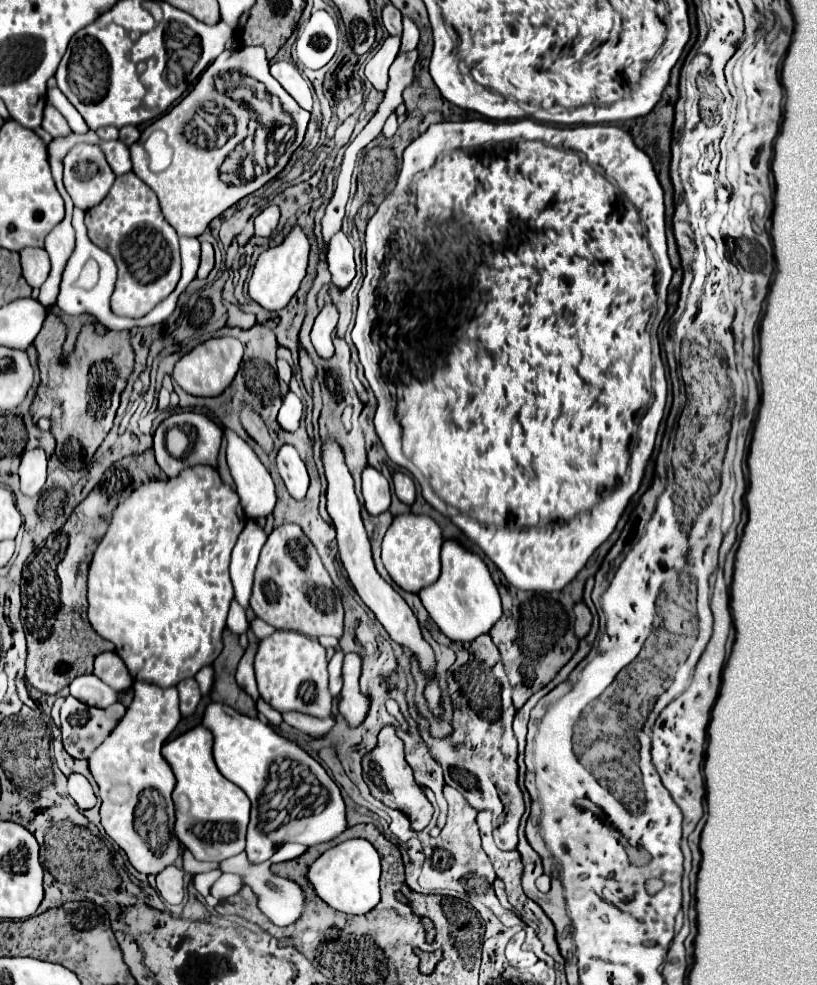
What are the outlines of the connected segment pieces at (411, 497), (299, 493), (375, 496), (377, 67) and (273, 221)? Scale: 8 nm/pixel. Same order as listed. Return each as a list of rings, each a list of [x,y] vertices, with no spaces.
[[[395,472],[393,474],[393,486],[395,486],[395,494],[401,502],[405,504],[413,504],[415,502],[415,484],[409,476],[405,476],[403,472]]]
[[[281,446],[281,450],[277,452],[277,468],[279,474],[289,490],[289,494],[295,500],[303,500],[309,488],[309,476],[307,476],[307,468],[303,464],[303,460],[299,458],[297,450],[293,446]]]
[[[371,466],[363,470],[363,498],[369,514],[381,514],[391,504],[391,488],[387,478]]]
[[[387,36],[387,40],[381,46],[381,50],[369,60],[369,64],[365,68],[367,80],[381,92],[385,92],[385,88],[387,88],[387,72],[389,72],[393,60],[397,58],[399,46],[401,46],[401,38],[399,36]]]
[[[275,204],[267,206],[257,218],[255,218],[255,236],[271,236],[279,222],[279,208]]]

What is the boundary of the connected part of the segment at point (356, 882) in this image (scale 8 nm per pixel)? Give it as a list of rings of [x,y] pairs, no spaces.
[[[353,838],[353,840],[341,842],[335,848],[329,848],[323,856],[319,856],[311,864],[311,882],[315,886],[315,892],[331,908],[345,912],[345,914],[365,914],[377,906],[381,898],[379,896],[379,874],[381,874],[379,854],[369,842],[361,838]]]

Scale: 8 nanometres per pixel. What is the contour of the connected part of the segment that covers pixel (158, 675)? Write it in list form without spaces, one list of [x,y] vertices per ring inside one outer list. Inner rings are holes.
[[[211,466],[187,468],[177,478],[167,480],[167,482],[159,482],[159,480],[147,482],[147,484],[139,486],[129,496],[129,500],[125,500],[123,504],[117,506],[117,510],[113,512],[111,526],[109,526],[107,534],[103,536],[103,540],[99,542],[93,562],[91,562],[91,568],[89,568],[89,594],[87,594],[89,612],[87,614],[89,614],[91,626],[103,638],[107,638],[115,644],[117,656],[125,662],[125,666],[135,682],[147,682],[147,684],[155,684],[161,688],[171,688],[171,686],[177,686],[185,678],[193,678],[203,666],[211,666],[215,662],[215,658],[221,654],[225,620],[227,620],[227,612],[229,612],[229,602],[233,600],[233,586],[229,580],[229,556],[231,556],[233,544],[237,542],[243,528],[245,528],[245,512],[239,506],[237,492],[231,490],[229,486],[225,486],[219,478],[219,472],[213,470]]]

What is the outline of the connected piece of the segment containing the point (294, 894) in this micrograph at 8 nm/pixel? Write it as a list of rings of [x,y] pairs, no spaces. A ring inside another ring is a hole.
[[[245,852],[229,858],[229,860],[223,860],[221,862],[221,870],[223,872],[233,872],[233,874],[239,874],[243,878],[243,884],[247,884],[257,900],[259,900],[259,910],[275,924],[275,926],[289,926],[293,922],[297,922],[297,918],[301,918],[303,910],[305,910],[305,898],[303,898],[303,888],[289,880],[289,878],[283,878],[279,874],[273,874],[271,872],[271,860],[267,862],[261,862],[261,864],[249,864],[249,858],[245,856]]]

